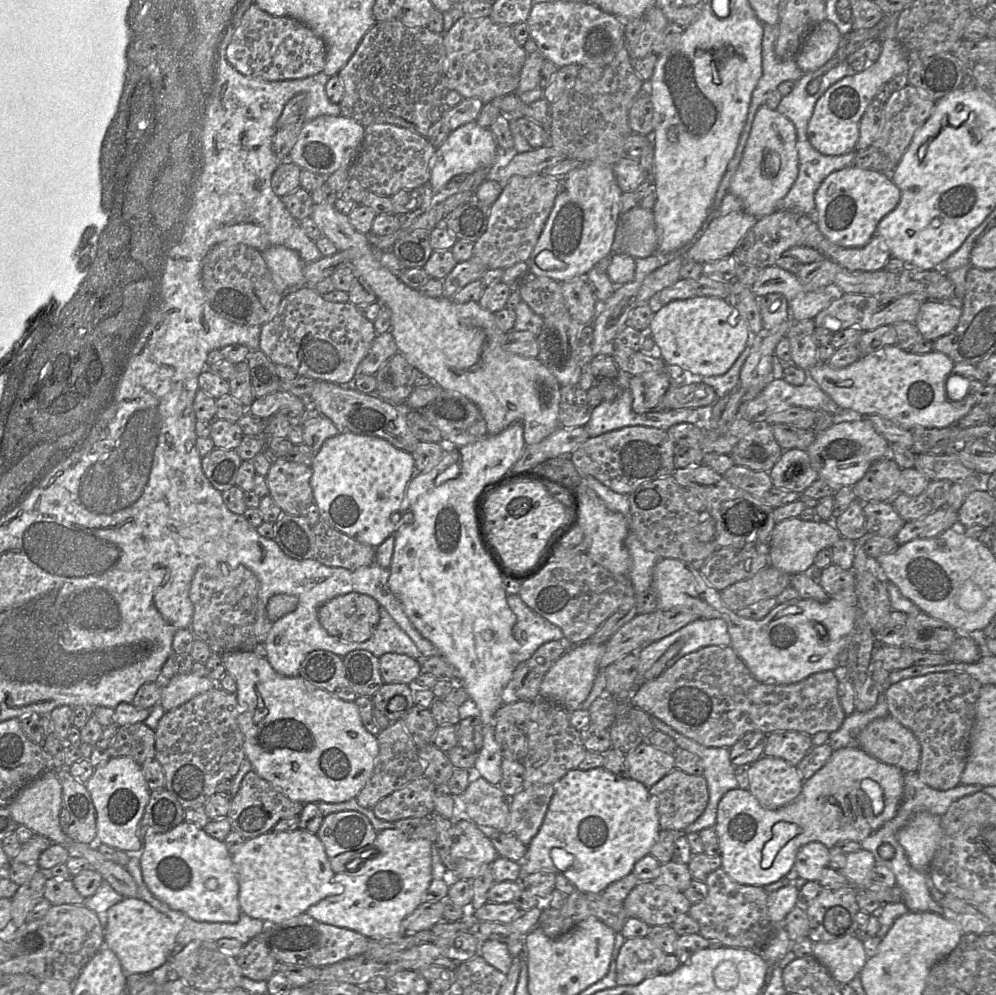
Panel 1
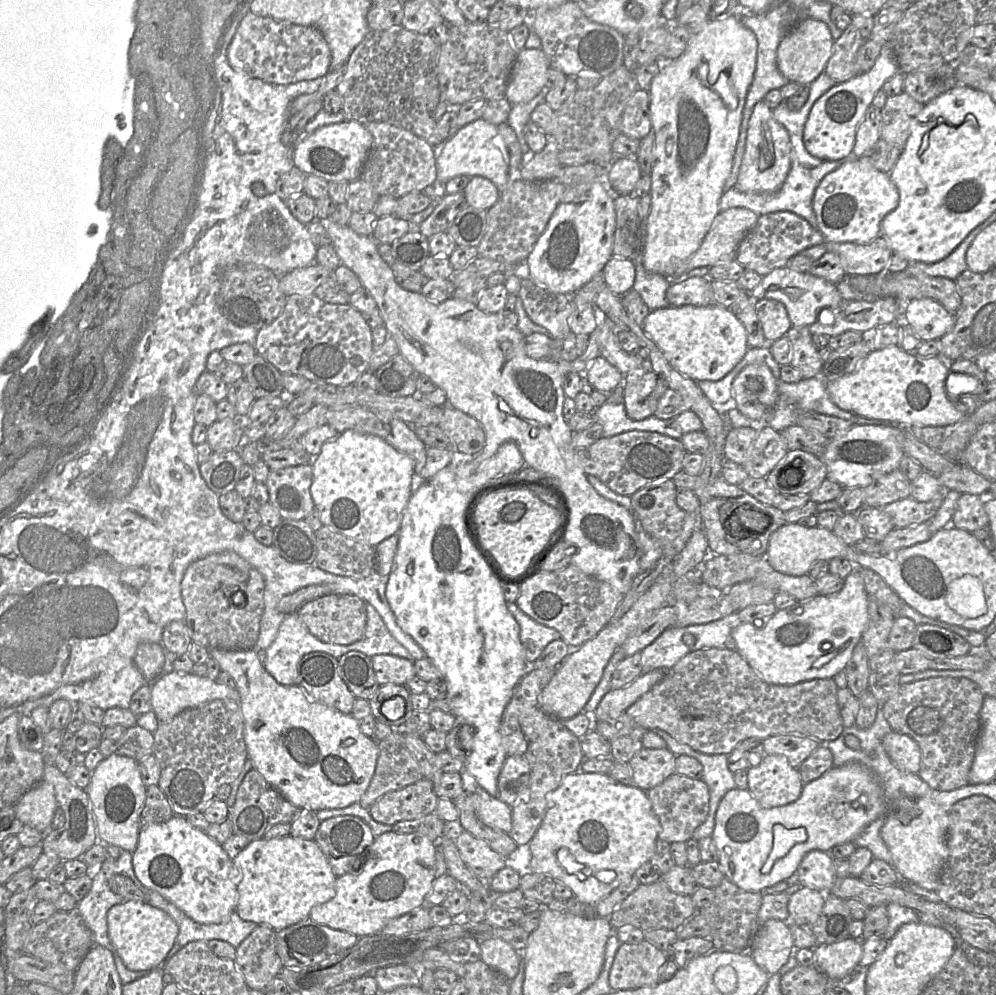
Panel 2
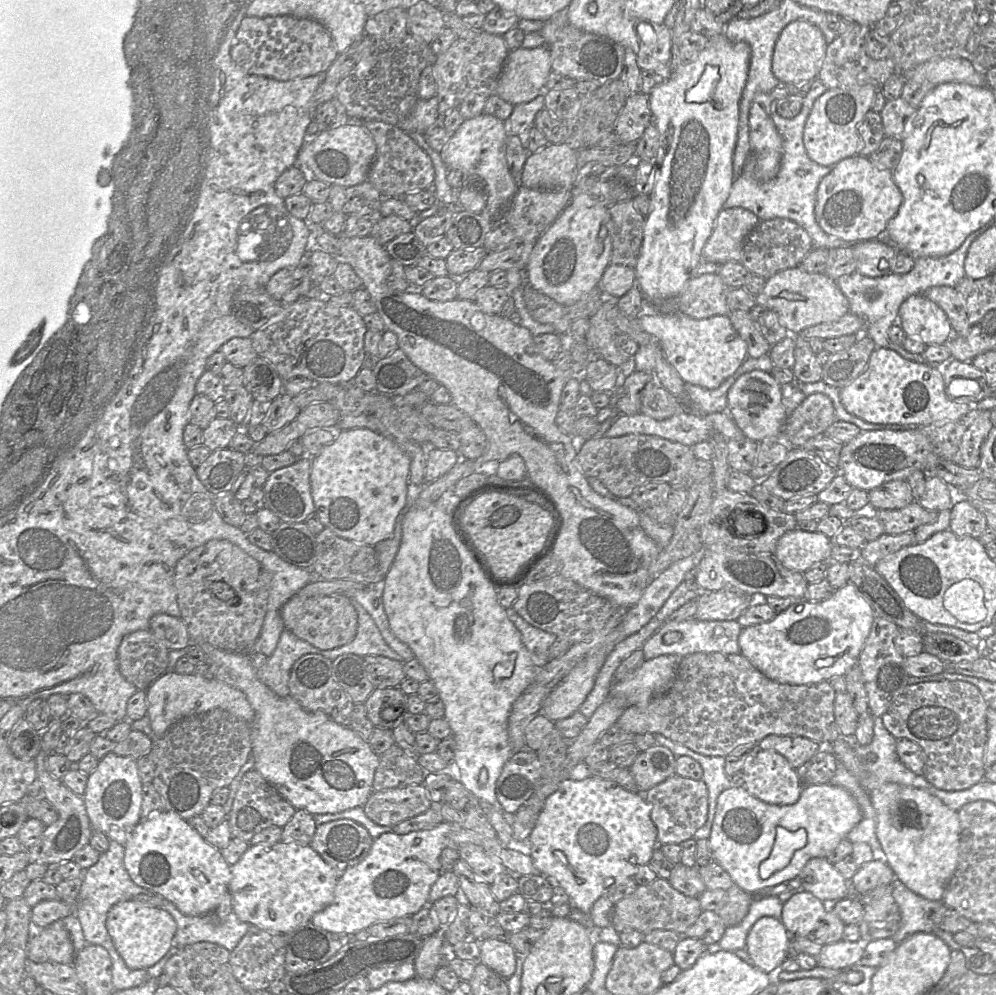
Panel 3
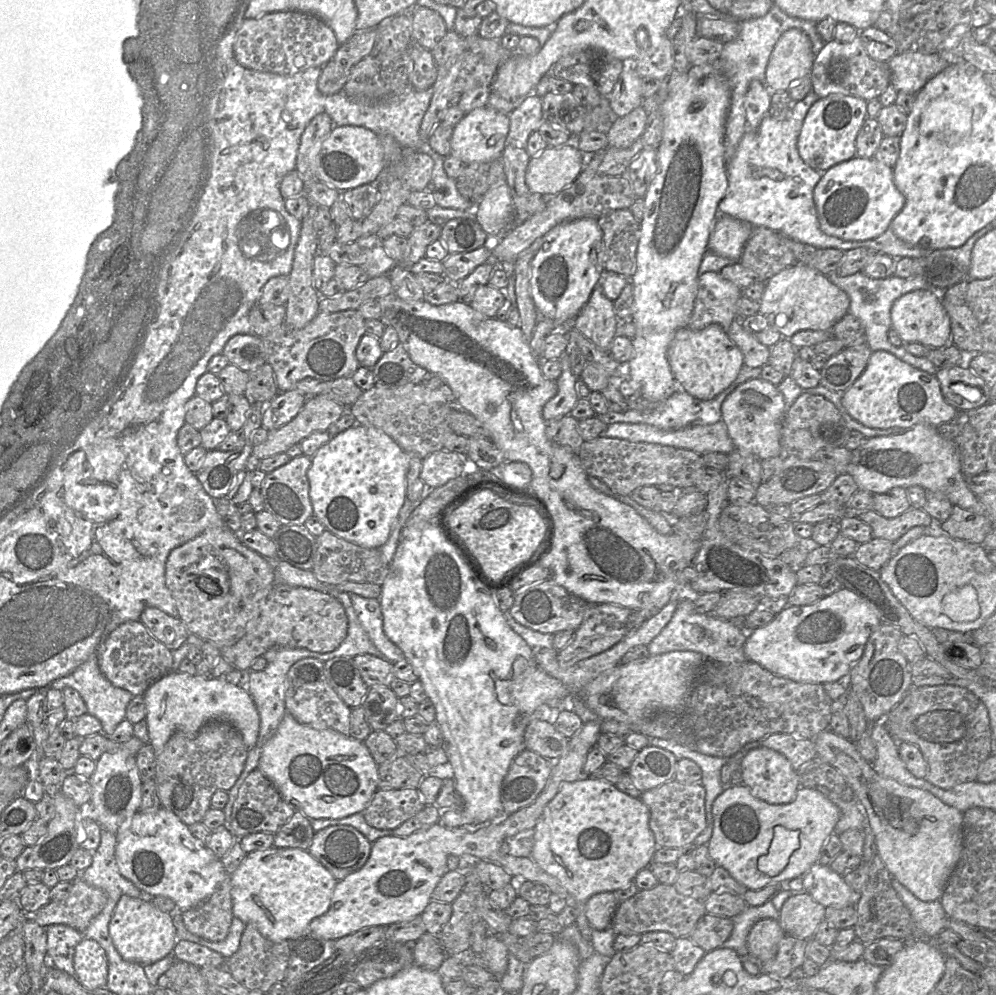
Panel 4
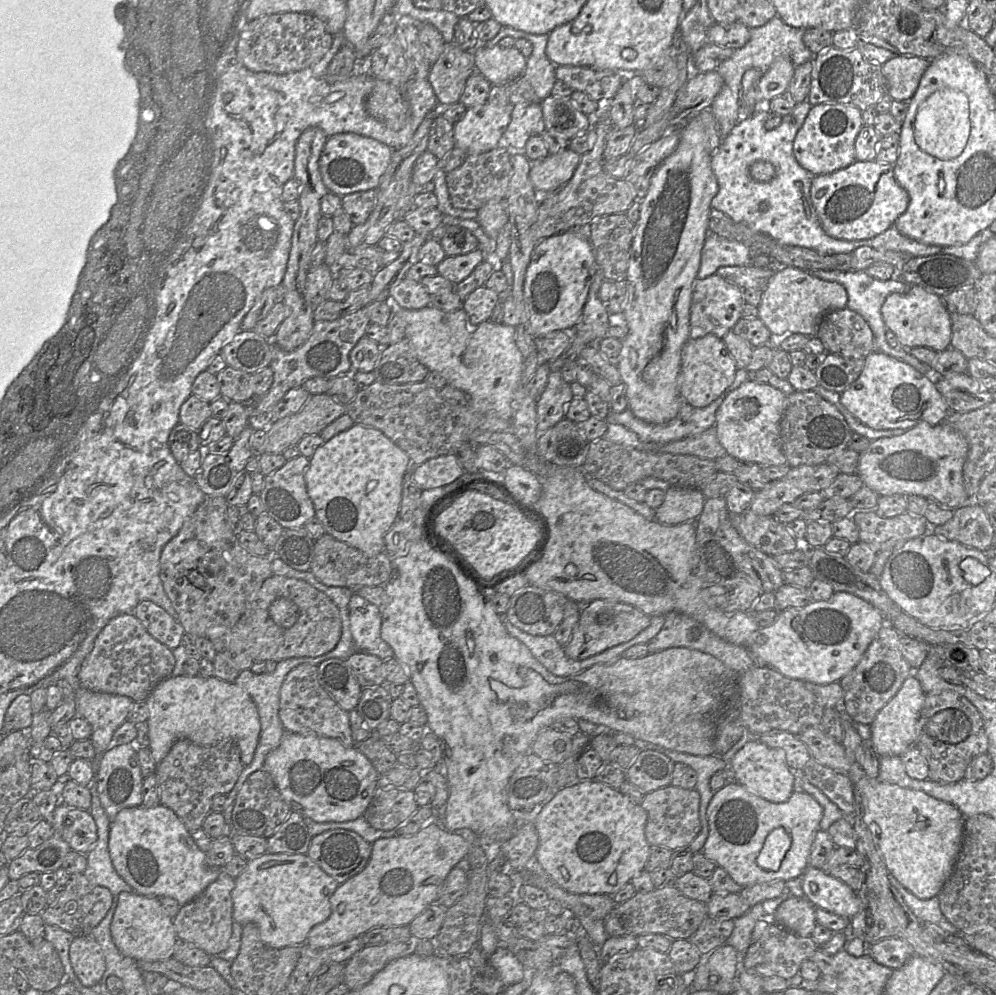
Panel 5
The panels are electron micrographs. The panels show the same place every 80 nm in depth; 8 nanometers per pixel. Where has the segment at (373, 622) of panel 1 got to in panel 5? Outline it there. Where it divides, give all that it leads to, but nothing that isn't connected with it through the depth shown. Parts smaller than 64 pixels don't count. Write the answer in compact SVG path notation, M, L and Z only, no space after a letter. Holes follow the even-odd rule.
M273 574L271 577L269 577L264 581L260 589L254 594L254 599L248 604L239 621L232 628L230 628L224 635L210 641L212 642L217 653L221 653L227 656L240 671L243 671L250 669L255 663L258 662L265 661L280 662L282 660L290 658L322 656L336 647L341 638L341 635L342 635L342 621L339 609L326 594L317 590L316 588L314 588L313 586L311 586L310 584L308 584L303 580Z

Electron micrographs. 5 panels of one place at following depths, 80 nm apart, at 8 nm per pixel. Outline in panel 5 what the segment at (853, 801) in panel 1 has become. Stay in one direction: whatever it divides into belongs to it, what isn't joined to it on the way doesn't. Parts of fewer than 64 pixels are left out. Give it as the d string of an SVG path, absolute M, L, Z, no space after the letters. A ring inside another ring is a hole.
M738 782L726 783L721 789L714 792L714 795L708 805L707 819L709 825L709 834L701 851L707 859L714 862L719 868L724 869L729 874L729 876L741 887L754 884L771 883L775 881L789 882L795 878L801 878L805 870L808 868L811 847L816 833L820 830L820 822L822 817L823 808L821 805L813 796L802 790L793 791L790 798L785 802L774 803L753 794Z

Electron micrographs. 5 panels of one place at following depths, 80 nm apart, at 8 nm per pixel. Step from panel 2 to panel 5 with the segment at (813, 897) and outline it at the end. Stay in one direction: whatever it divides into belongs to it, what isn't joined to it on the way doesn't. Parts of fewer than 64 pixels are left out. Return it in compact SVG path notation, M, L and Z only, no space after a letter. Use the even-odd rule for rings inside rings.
M793 897L784 901L770 920L801 937L810 937L817 925L816 907L805 897Z

